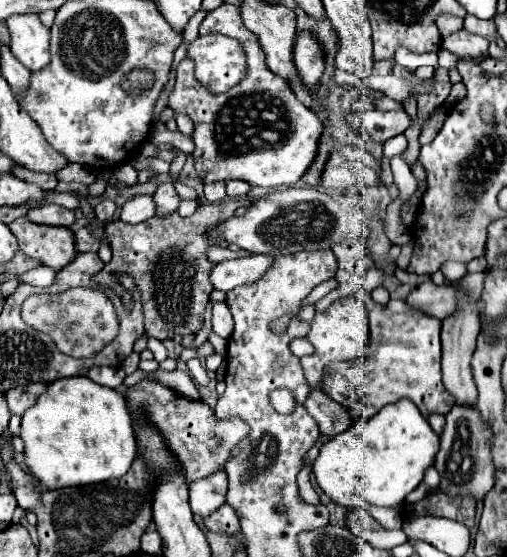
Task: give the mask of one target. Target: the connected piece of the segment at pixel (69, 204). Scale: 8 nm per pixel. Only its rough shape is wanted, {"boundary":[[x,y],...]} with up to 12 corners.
{"boundary":[[51,194],[47,202],[55,202],[67,210],[81,208],[79,198],[73,194]]}

